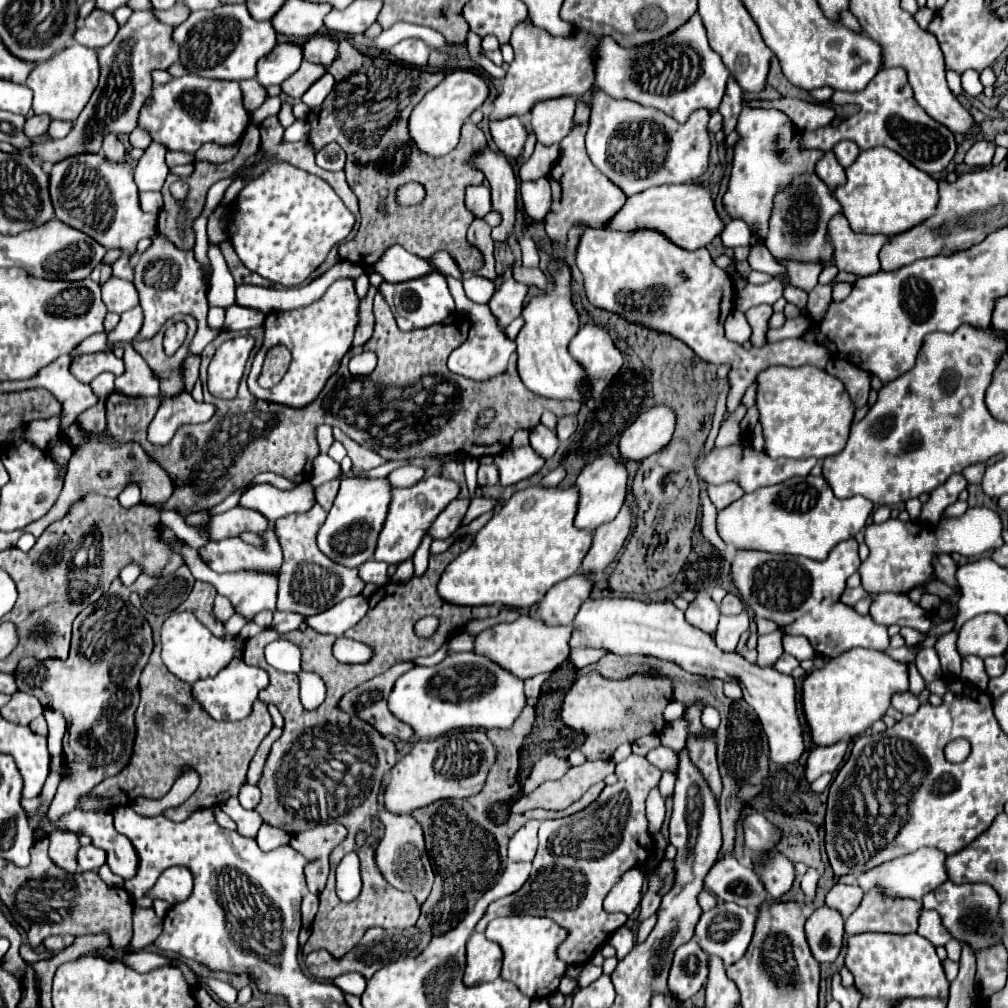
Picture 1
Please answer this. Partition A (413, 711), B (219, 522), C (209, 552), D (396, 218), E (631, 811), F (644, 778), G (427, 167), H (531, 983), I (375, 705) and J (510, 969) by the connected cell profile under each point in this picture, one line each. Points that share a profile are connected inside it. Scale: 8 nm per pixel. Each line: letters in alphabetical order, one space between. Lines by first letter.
A
B
C
D G
E F
H J
I

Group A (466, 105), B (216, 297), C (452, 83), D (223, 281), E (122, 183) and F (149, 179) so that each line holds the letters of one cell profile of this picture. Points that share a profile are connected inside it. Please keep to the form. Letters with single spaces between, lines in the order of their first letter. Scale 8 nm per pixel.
A C
B D
E
F

